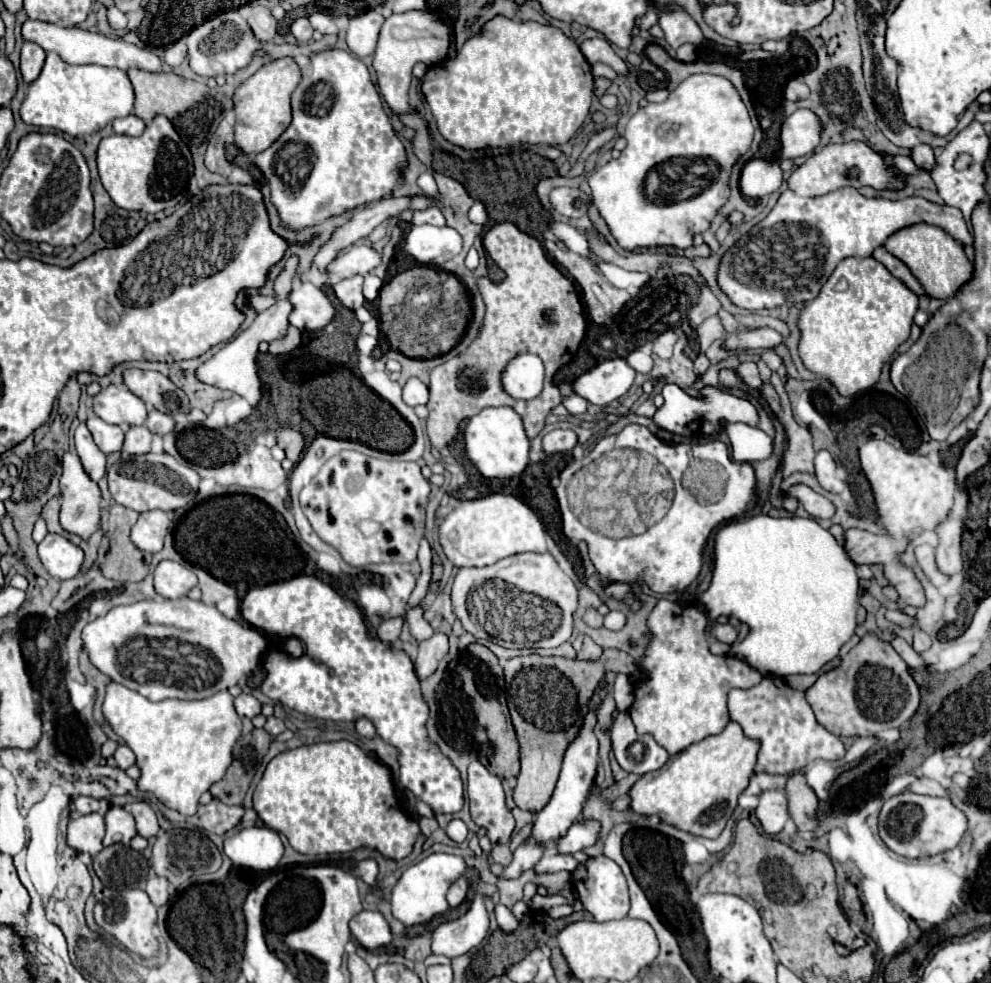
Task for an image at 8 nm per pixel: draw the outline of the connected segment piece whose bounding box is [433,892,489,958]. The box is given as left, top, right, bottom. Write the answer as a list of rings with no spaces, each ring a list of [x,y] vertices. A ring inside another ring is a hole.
[[[477,892],[471,908],[457,920],[443,922],[433,932],[433,954],[457,958],[475,950],[489,932],[489,914],[485,908],[483,892]]]

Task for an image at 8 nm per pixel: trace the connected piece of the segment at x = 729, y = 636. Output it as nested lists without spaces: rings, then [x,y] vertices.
[[[713,624],[711,628],[711,634],[719,640],[719,642],[725,642],[725,644],[733,644],[735,638],[737,638],[737,630],[731,626],[731,624]]]

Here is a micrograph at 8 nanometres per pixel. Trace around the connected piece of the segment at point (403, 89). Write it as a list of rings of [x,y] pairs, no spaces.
[[[419,10],[419,12],[405,12],[405,14],[393,14],[385,20],[379,46],[373,56],[373,68],[377,72],[377,84],[383,100],[389,104],[393,114],[409,114],[409,84],[411,84],[411,70],[417,62],[441,62],[447,56],[449,50],[449,36],[451,28],[447,20],[439,18],[431,10]]]

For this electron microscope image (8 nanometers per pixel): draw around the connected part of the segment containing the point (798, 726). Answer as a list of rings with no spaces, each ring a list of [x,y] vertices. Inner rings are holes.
[[[765,676],[757,686],[749,690],[731,690],[729,714],[731,720],[741,724],[749,738],[761,740],[757,764],[763,766],[769,774],[791,774],[799,772],[817,758],[841,760],[845,756],[845,746],[841,740],[819,726],[811,706],[807,706],[805,694],[787,686],[785,678]]]

